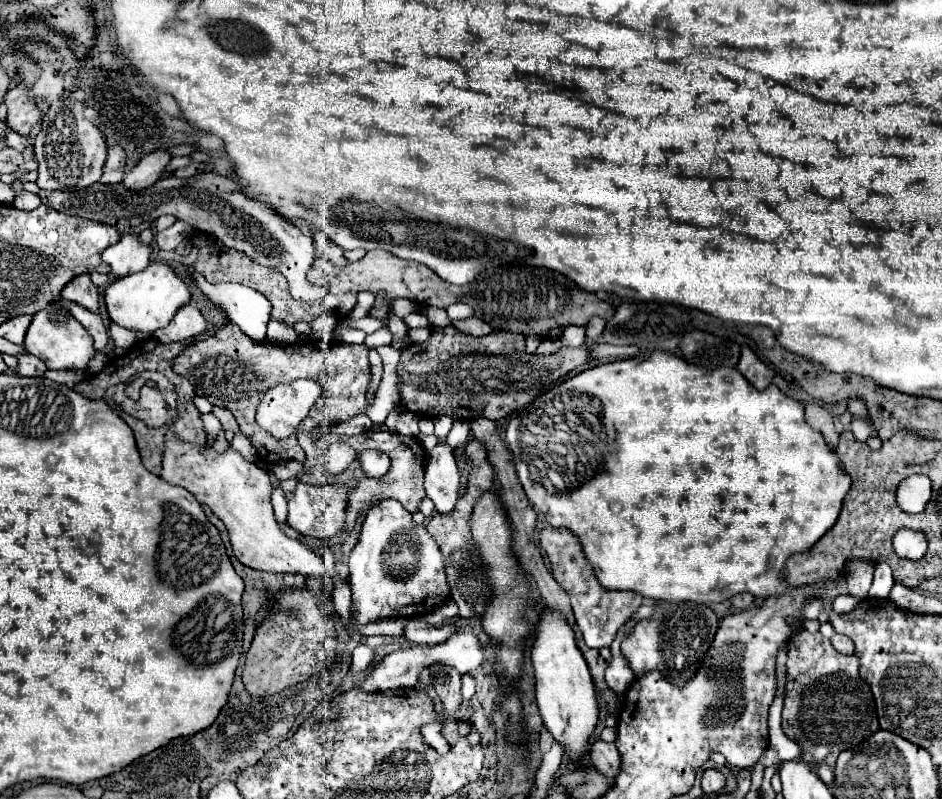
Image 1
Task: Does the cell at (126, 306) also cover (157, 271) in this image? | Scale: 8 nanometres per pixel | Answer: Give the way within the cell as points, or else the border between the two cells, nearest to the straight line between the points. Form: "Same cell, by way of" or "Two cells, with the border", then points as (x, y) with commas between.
Same cell, by way of (141, 291), (154, 281)

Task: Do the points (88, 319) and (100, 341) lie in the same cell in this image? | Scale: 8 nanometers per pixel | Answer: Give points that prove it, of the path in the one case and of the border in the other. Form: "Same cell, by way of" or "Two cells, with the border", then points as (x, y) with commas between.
Same cell, by way of (94, 327)

